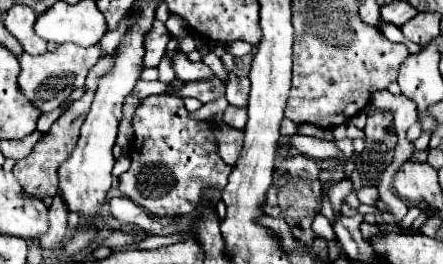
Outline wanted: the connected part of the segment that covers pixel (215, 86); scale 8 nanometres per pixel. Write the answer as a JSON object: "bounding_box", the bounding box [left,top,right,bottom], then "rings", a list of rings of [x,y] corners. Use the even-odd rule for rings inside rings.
{"bounding_box":[168,77,224,103],"rings":[[[216,77],[212,81],[188,81],[184,83],[182,87],[176,87],[174,83],[168,85],[168,95],[174,95],[174,97],[196,97],[200,99],[202,103],[208,103],[208,101],[214,101],[218,97],[224,97],[224,83]]]}

